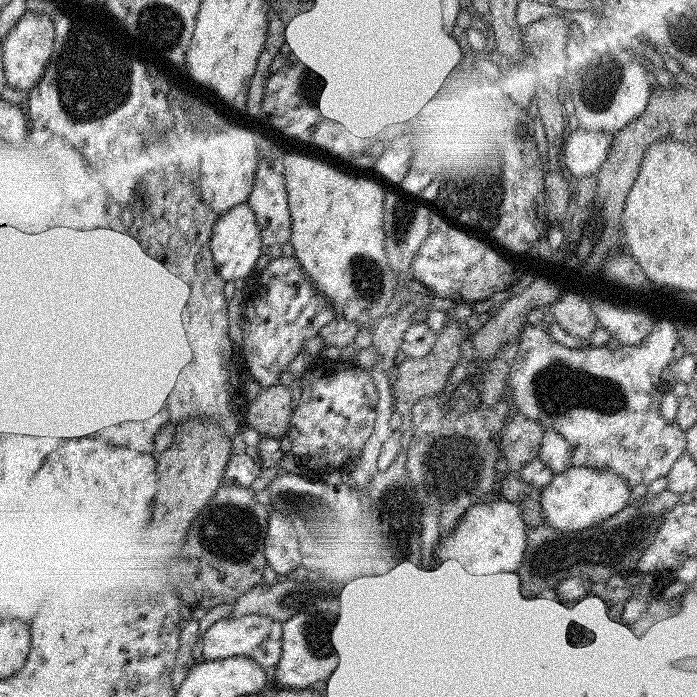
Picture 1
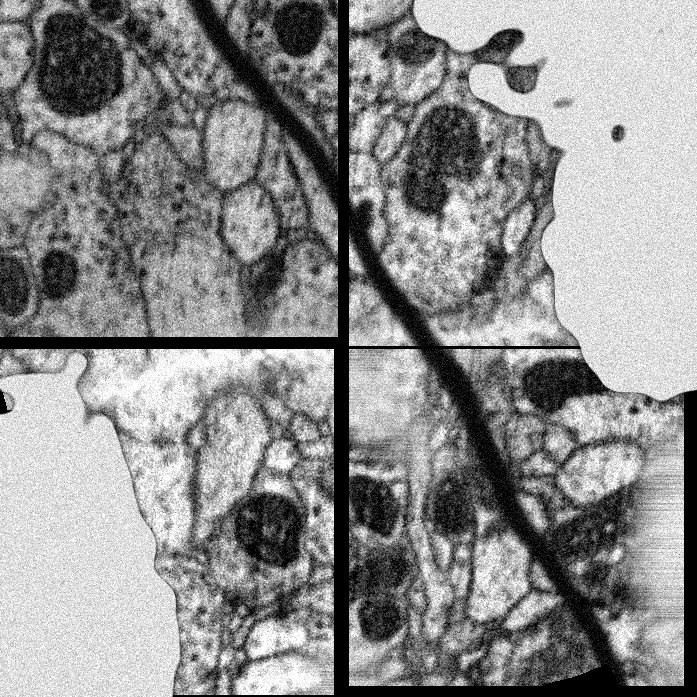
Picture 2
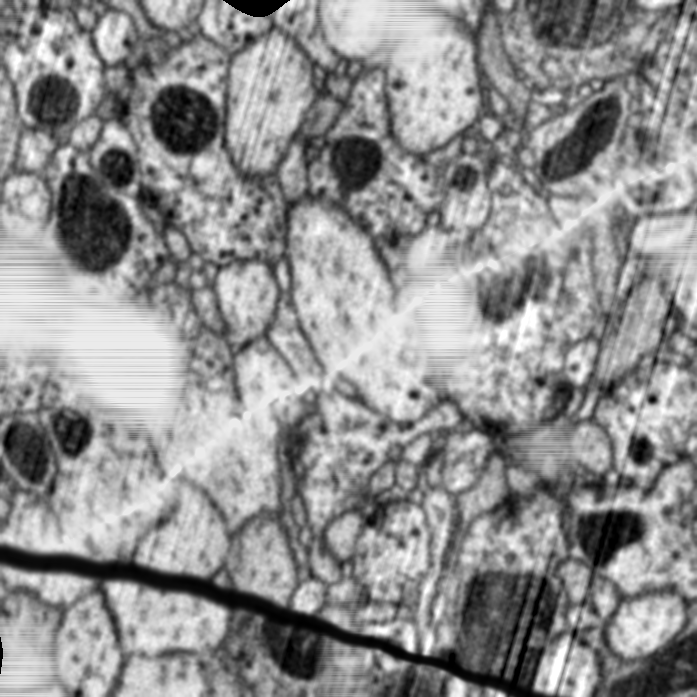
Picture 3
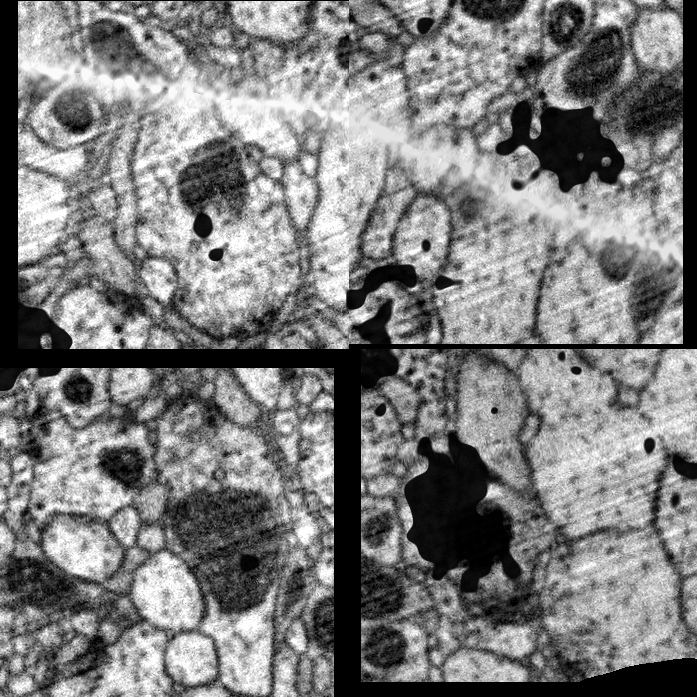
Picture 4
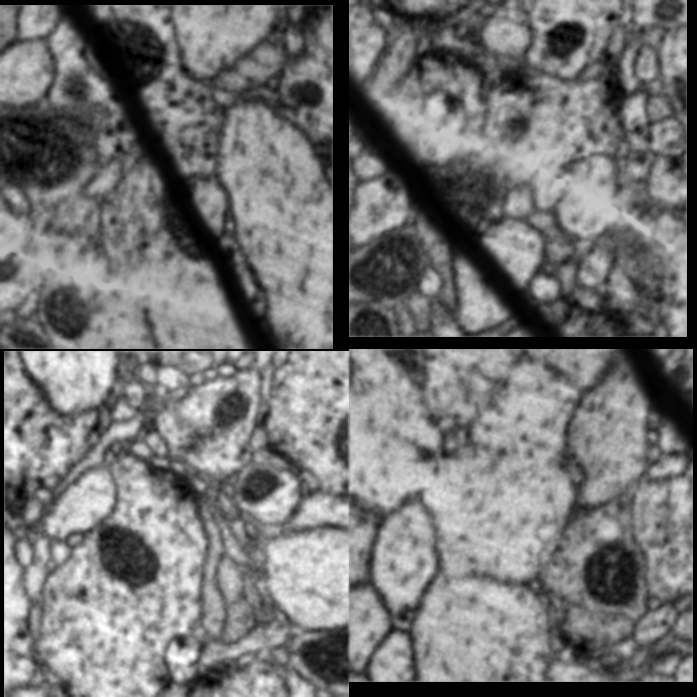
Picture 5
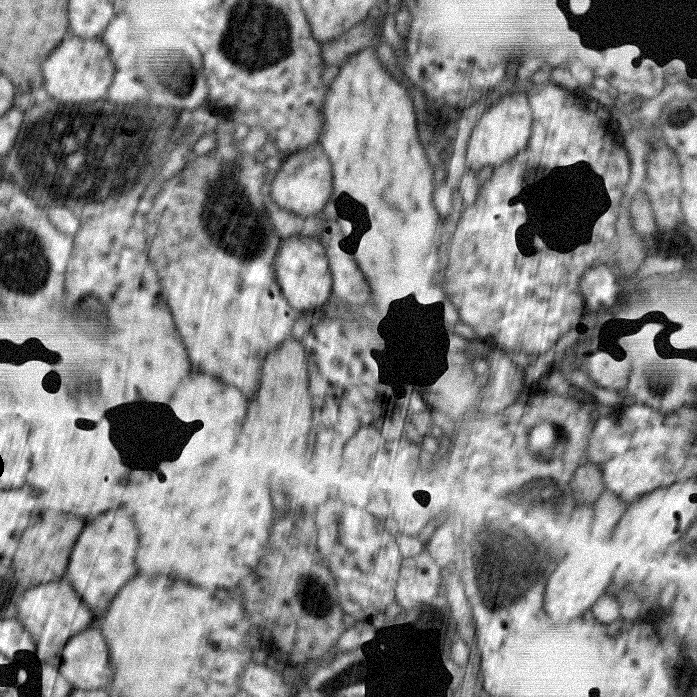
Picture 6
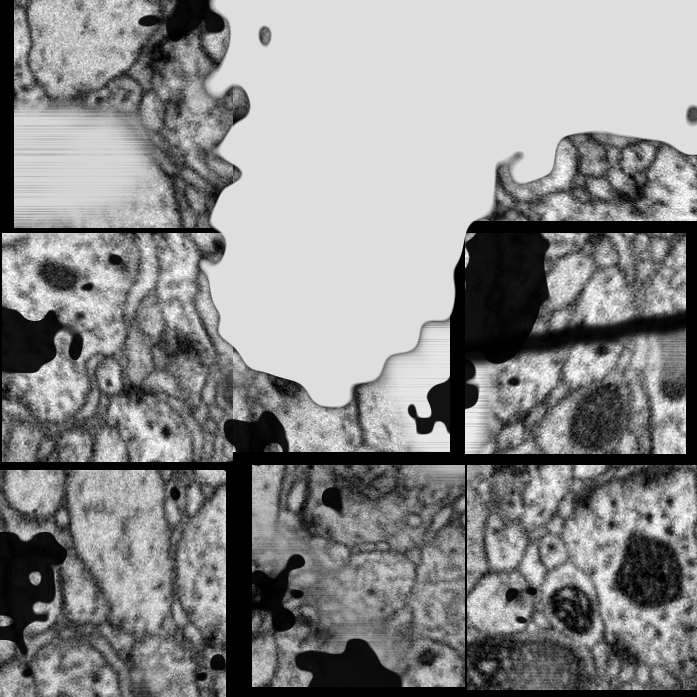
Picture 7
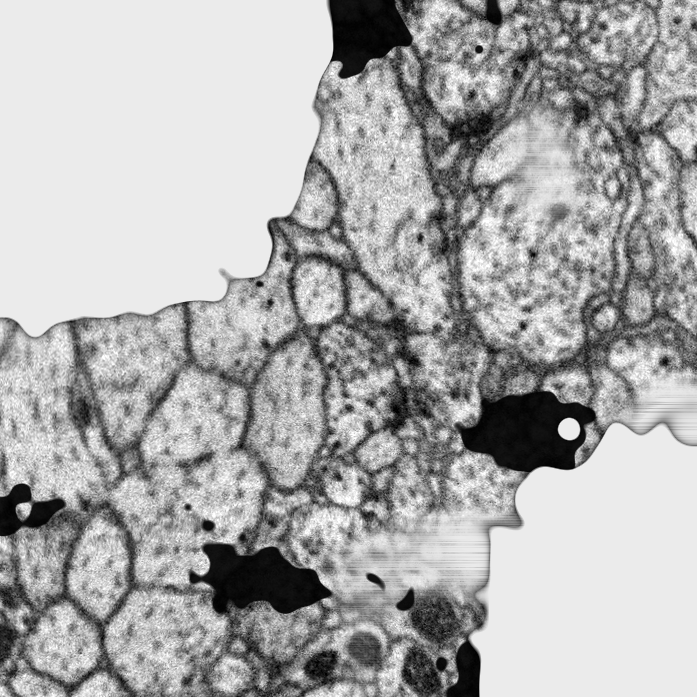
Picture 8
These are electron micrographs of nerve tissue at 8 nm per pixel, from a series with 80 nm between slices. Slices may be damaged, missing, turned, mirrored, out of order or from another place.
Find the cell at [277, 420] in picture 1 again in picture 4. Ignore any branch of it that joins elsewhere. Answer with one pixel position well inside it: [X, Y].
[405, 399]

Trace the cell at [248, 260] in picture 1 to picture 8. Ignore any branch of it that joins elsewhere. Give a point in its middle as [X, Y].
[318, 288]

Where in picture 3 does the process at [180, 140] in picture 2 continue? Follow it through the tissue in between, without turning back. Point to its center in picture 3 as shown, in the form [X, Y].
[205, 302]

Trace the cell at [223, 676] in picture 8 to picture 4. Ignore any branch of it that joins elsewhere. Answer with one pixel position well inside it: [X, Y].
[456, 629]

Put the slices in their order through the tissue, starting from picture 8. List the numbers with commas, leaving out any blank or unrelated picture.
8, 7, 6, 5, 4, 3, 2, 1

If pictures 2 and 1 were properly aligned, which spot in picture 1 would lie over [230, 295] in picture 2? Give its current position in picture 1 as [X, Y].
[219, 307]

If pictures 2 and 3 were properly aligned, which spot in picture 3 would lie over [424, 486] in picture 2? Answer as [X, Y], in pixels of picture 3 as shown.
[429, 647]

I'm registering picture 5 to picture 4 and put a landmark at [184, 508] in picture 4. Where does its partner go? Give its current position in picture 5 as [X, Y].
[473, 180]

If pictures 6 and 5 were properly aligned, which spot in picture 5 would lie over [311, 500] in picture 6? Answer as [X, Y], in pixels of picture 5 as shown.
[625, 477]

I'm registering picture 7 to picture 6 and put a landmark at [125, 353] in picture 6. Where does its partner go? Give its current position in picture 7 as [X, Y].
[303, 422]

